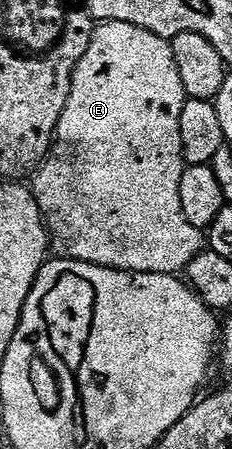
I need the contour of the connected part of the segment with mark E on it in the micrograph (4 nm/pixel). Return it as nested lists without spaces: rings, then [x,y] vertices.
[[[105,22],[97,25],[92,31],[90,48],[86,48],[86,56],[78,64],[72,77],[70,100],[66,100],[66,108],[56,125],[56,137],[50,151],[50,157],[35,175],[34,193],[40,211],[44,213],[44,221],[50,231],[50,246],[59,257],[73,258],[79,262],[89,262],[95,266],[105,266],[115,270],[129,270],[135,274],[175,274],[187,271],[189,264],[206,249],[205,231],[194,228],[190,220],[186,220],[186,212],[182,212],[182,176],[186,169],[182,152],[182,108],[186,95],[182,88],[182,76],[178,76],[178,64],[174,64],[172,43],[167,38],[159,38],[154,32],[146,32],[146,28],[138,28],[125,22]]]

